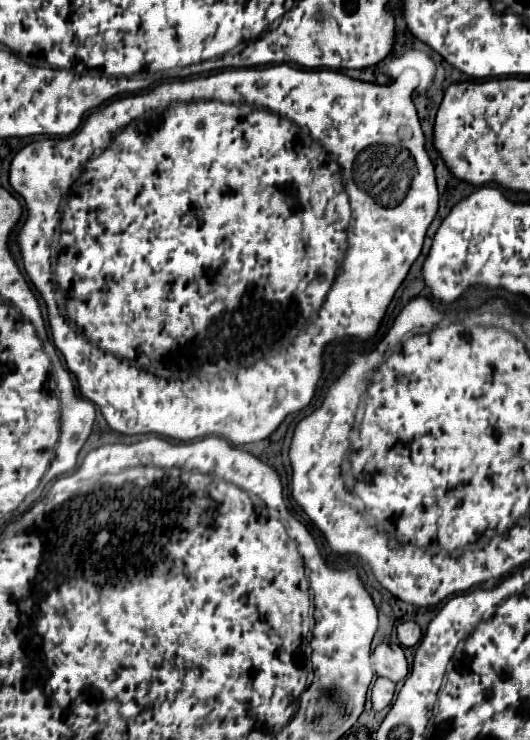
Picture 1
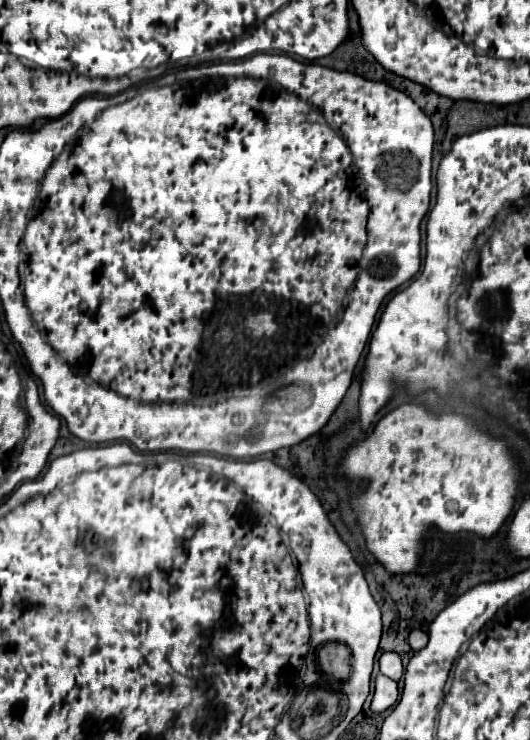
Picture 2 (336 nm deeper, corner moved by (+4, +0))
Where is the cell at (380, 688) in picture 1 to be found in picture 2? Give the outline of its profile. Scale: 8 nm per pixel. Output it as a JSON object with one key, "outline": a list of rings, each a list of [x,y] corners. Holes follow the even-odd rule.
{"outline":[[[378,675],[374,681],[374,697],[372,697],[372,711],[382,713],[398,701],[398,685],[396,681]]]}

